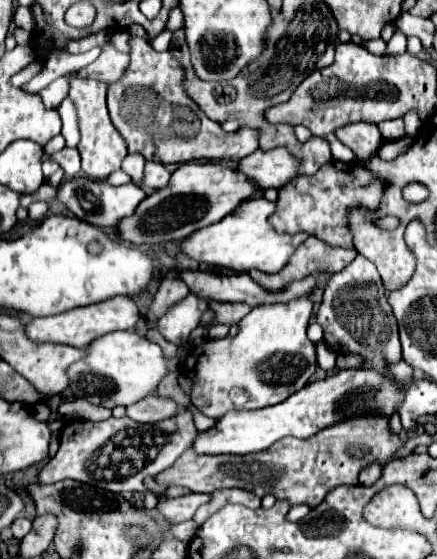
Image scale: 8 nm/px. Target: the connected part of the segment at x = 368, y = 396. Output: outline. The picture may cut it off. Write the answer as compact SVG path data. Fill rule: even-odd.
M341 370L331 378L307 384L303 390L291 394L283 404L259 408L259 410L231 410L223 418L215 422L213 428L205 432L197 432L191 448L197 454L253 454L259 450L267 450L273 442L295 436L309 438L319 430L333 426L343 418L351 418L361 412L377 412L391 416L395 408L403 402L403 390L397 390L397 384L391 374L379 374L371 370Z

